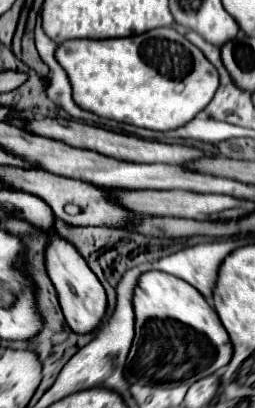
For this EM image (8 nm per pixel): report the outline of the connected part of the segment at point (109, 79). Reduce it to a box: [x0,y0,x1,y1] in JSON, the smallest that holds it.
[56,27,220,131]

